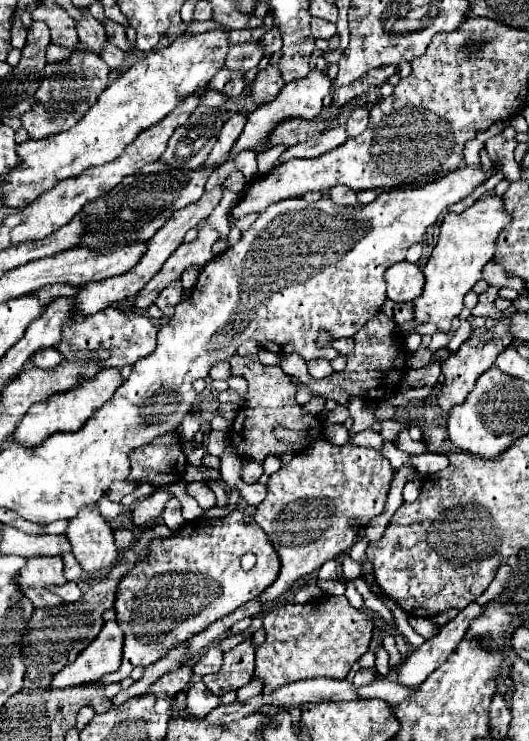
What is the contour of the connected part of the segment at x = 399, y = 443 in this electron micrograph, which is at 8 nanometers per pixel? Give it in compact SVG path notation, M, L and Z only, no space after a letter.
M403 429L399 433L398 437L394 441L394 444L401 451L407 452L412 455L418 455L425 452L438 453L436 450L433 450L432 447L428 447L421 441L412 440L408 429Z

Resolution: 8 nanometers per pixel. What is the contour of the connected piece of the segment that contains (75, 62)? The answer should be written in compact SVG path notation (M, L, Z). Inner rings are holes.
M74 51L66 63L68 65L46 63L42 85L34 93L34 101L38 105L20 117L22 129L26 129L30 139L44 139L48 135L68 131L78 119L82 119L82 115L86 115L86 111L98 101L98 95L108 87L110 67L98 55L90 51ZM58 115L66 115L68 119L58 121Z

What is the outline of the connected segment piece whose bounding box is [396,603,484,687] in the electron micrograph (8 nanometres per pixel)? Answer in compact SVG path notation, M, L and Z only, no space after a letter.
M470 603L466 609L462 609L452 621L448 621L440 629L440 633L436 637L428 639L424 645L414 649L406 659L402 659L398 673L396 673L396 681L406 683L408 687L422 685L428 679L428 675L432 671L436 671L436 667L440 667L448 659L450 651L454 651L458 647L470 621L474 617L478 617L478 613L482 613L482 611L484 609L474 603Z

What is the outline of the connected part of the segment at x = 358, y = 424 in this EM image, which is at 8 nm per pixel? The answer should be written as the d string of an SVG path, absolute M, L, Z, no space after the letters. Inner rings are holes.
M354 399L352 405L348 405L348 411L350 411L350 417L354 419L352 431L348 431L350 437L354 437L356 433L368 429L374 423L374 401L364 403L362 399Z

